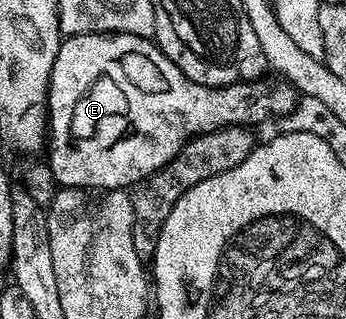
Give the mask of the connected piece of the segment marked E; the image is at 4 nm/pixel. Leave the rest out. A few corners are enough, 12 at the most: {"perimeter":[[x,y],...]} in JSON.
{"perimeter":[[73,34],[47,93],[63,188],[130,188],[191,138],[293,113],[280,76],[189,80],[152,39]]}

